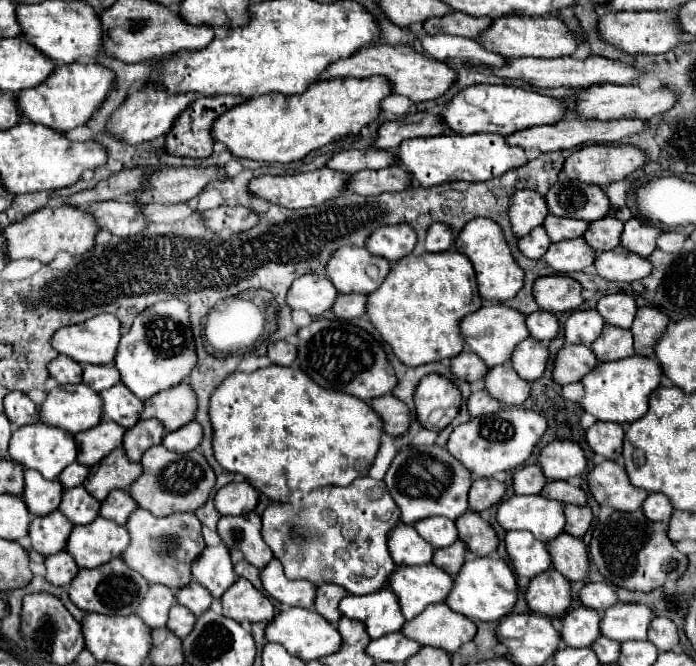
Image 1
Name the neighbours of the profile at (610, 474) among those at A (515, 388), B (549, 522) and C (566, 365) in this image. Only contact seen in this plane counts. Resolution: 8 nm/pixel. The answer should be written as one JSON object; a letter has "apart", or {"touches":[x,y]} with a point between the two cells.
{"A":"apart","B":"apart","C":"apart"}

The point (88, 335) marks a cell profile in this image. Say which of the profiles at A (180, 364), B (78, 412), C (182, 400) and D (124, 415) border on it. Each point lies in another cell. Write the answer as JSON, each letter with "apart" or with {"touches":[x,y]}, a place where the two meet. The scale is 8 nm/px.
{"A":{"touches":[117,348]},"B":"apart","C":"apart","D":"apart"}

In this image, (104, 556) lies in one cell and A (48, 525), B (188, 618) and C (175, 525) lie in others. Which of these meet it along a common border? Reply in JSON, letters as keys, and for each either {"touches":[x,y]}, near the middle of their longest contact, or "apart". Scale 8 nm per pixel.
{"A":{"touches":[69,536]},"B":"apart","C":{"touches":[129,542]}}

